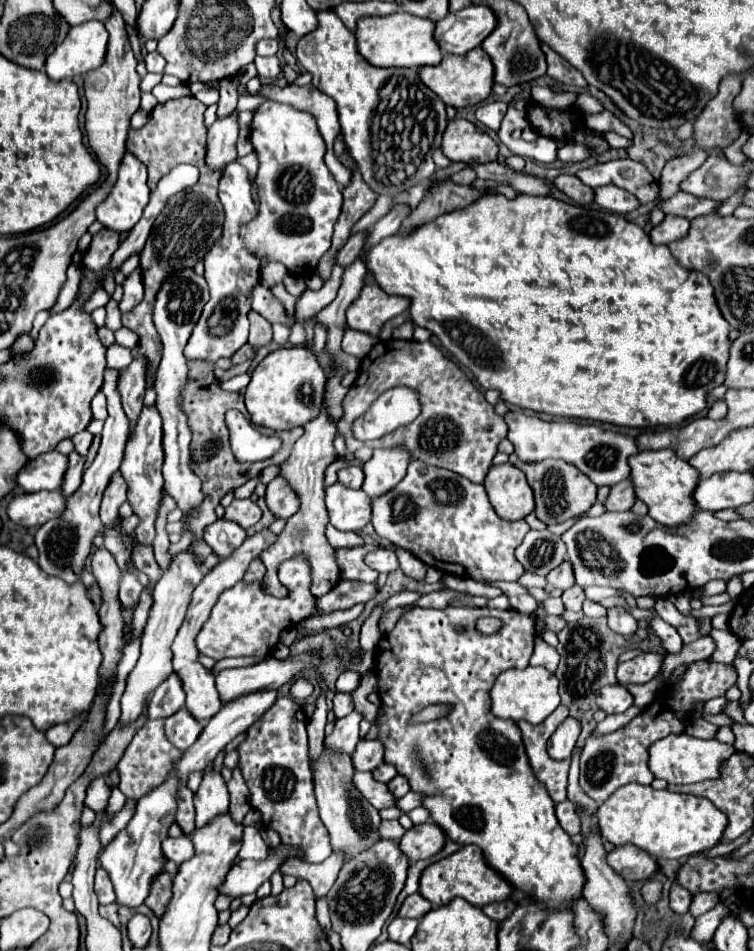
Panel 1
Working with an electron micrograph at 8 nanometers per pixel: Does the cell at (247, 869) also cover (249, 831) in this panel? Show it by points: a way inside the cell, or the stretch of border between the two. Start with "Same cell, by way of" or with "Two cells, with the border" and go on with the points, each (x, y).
Two cells, with the border (241, 861), (247, 859), (264, 859), (265, 855), (268, 855), (269, 847)

